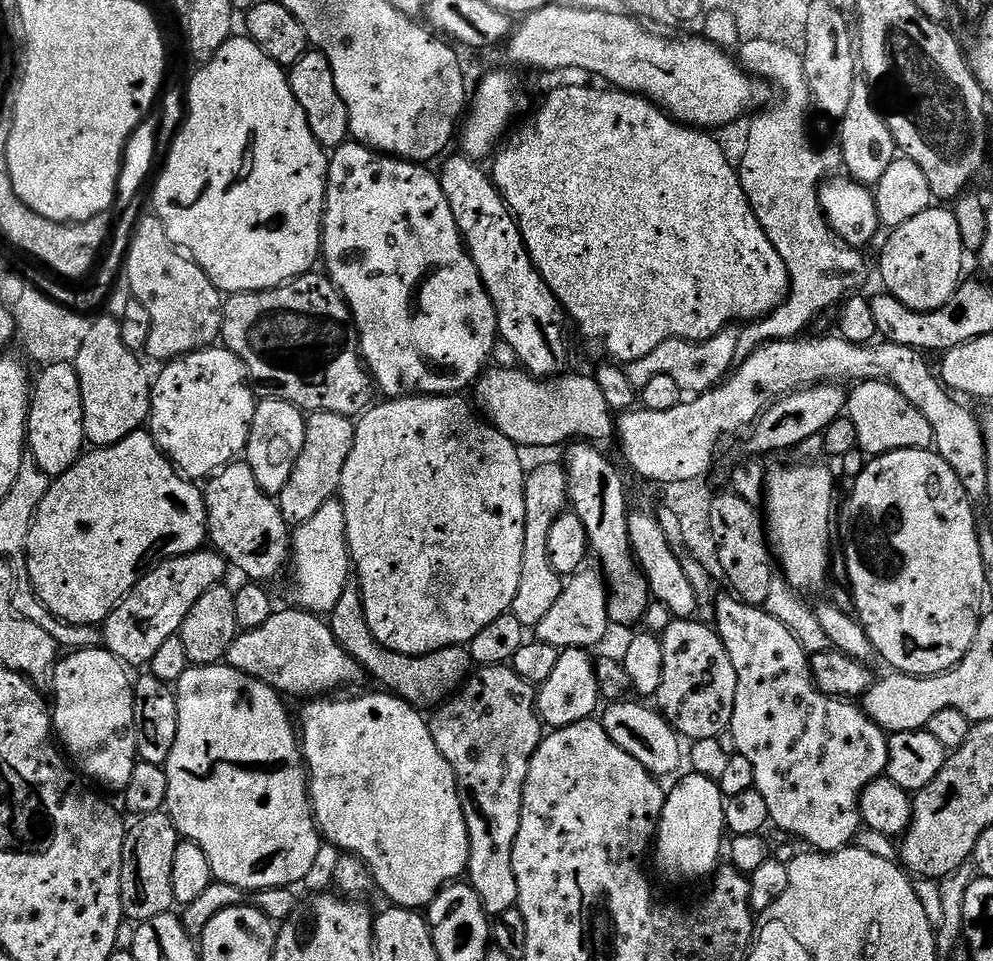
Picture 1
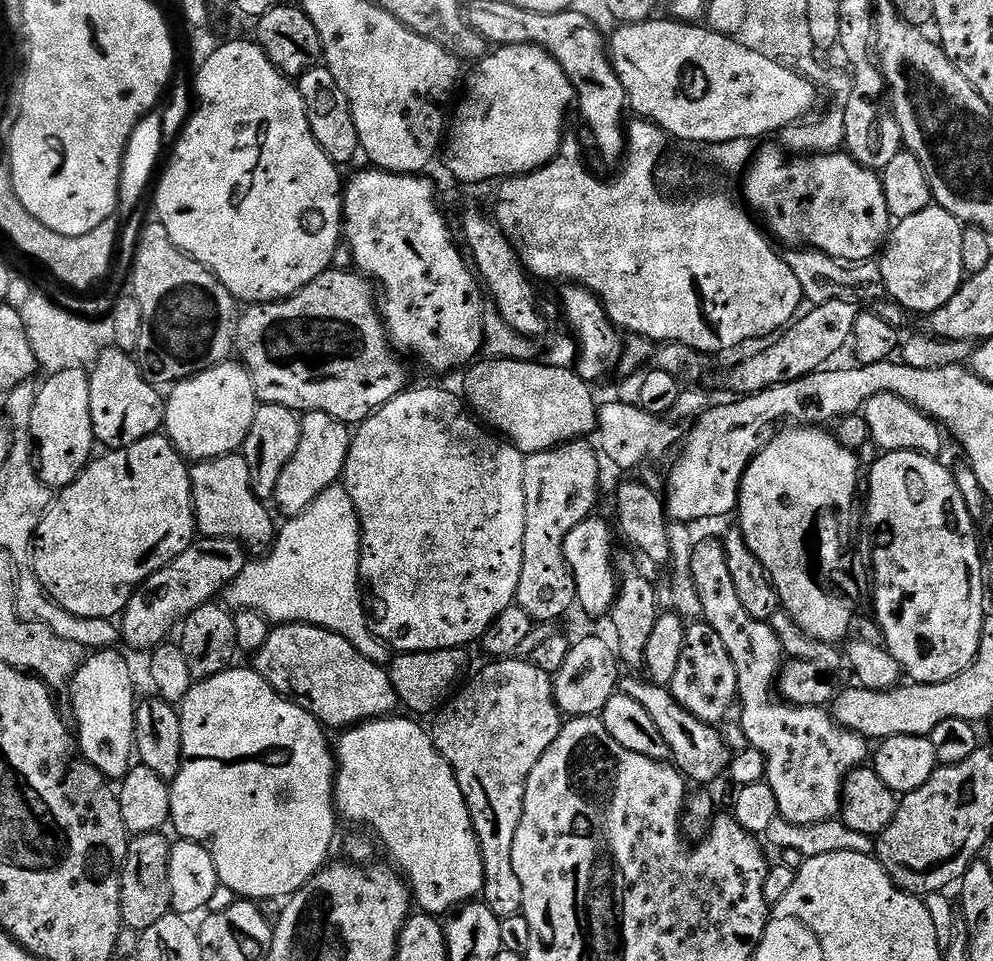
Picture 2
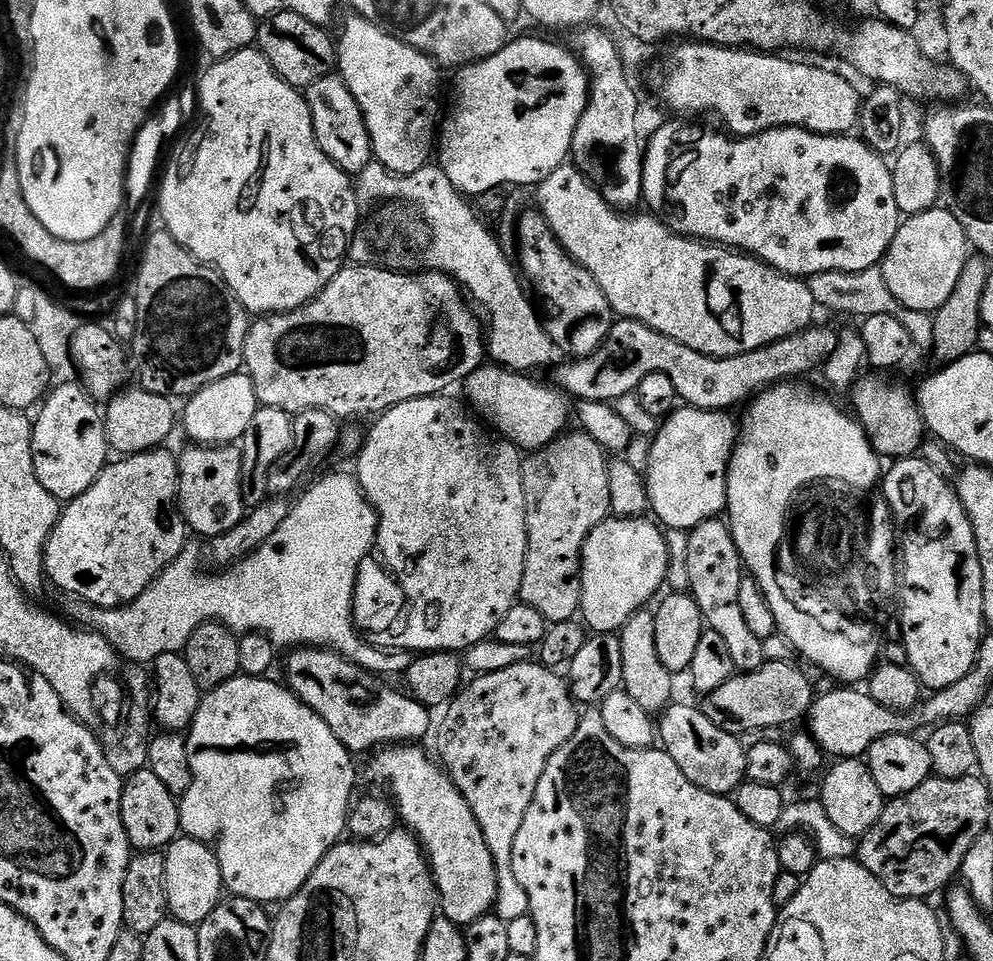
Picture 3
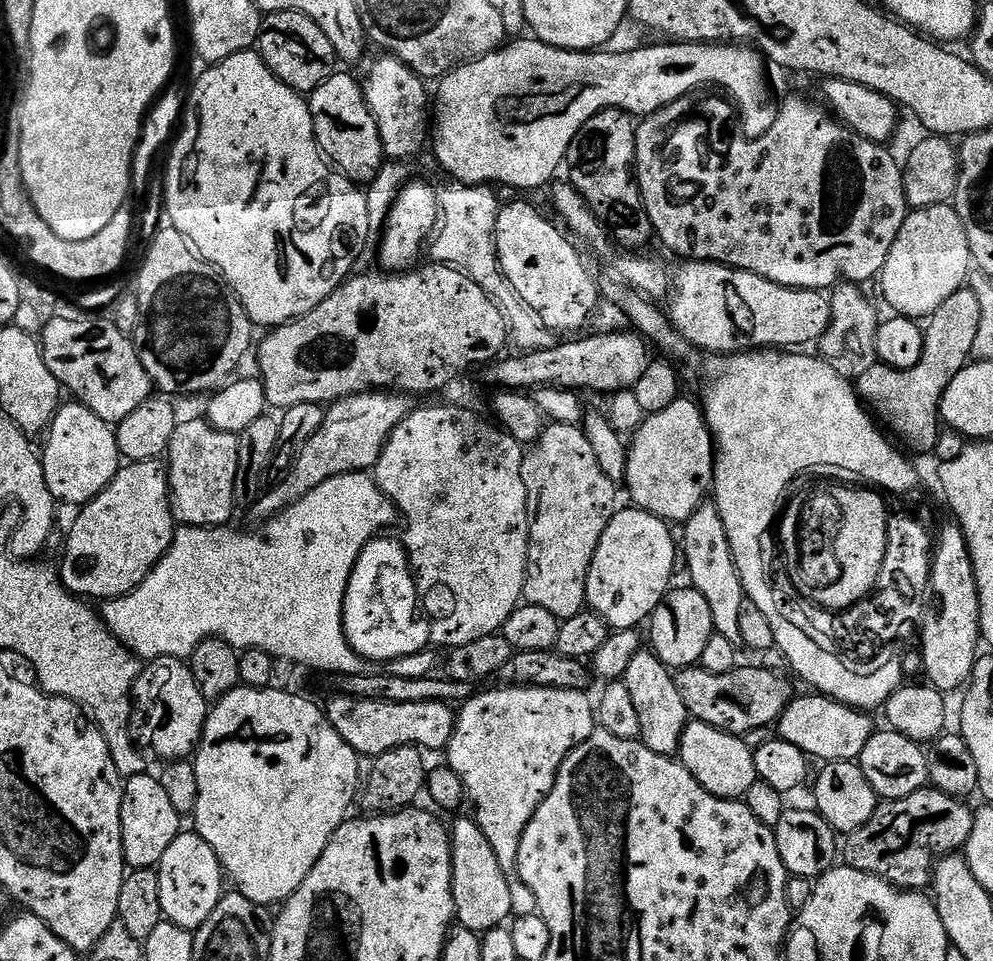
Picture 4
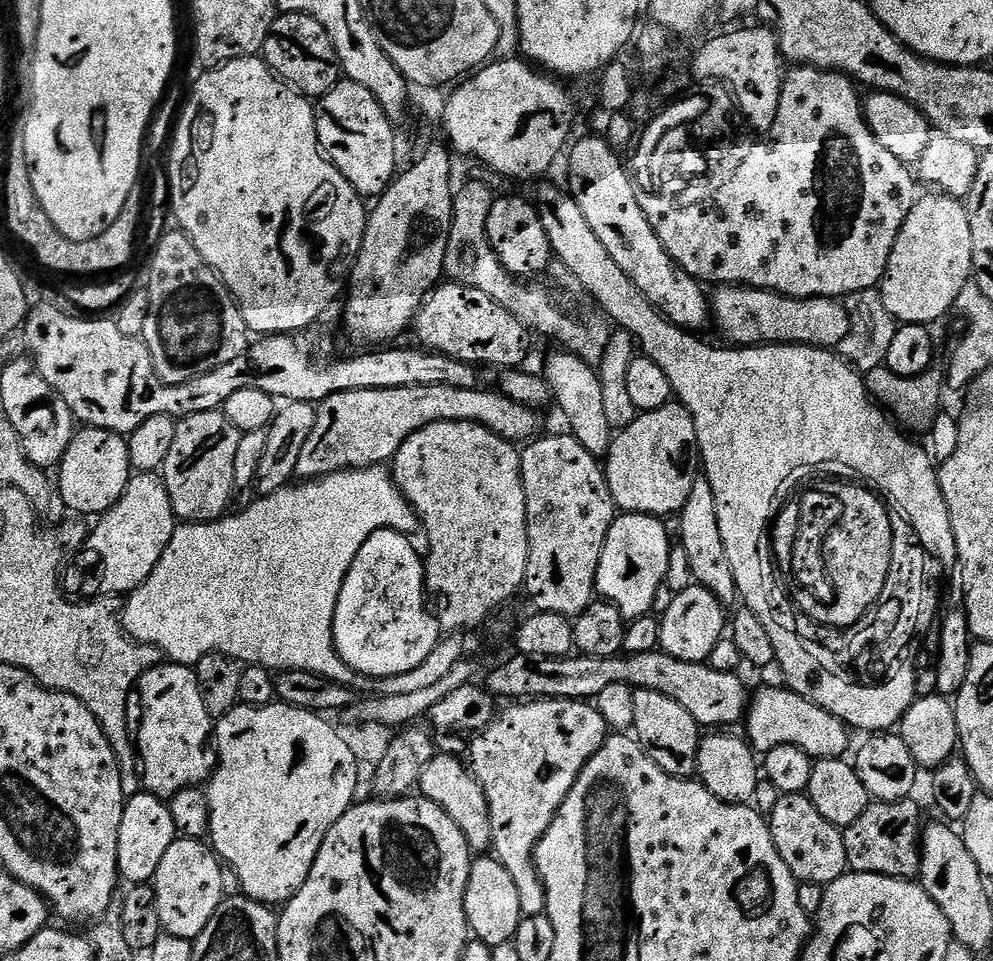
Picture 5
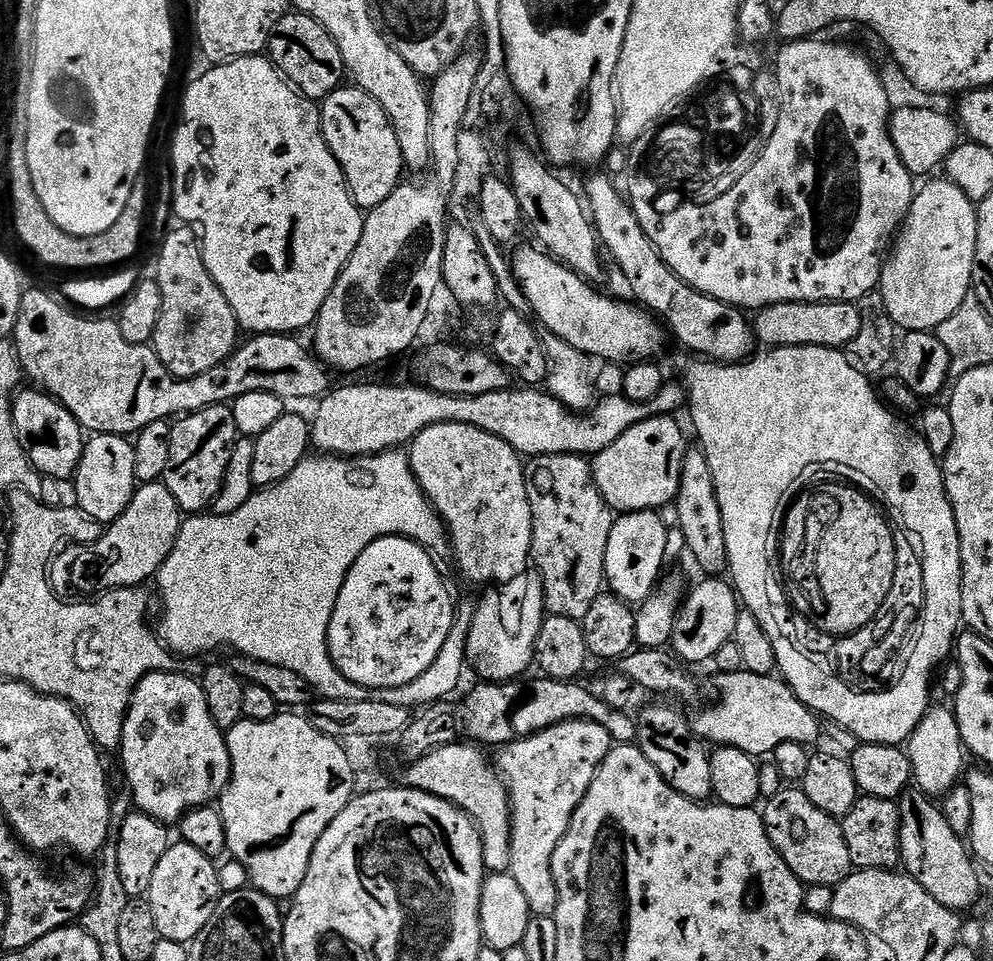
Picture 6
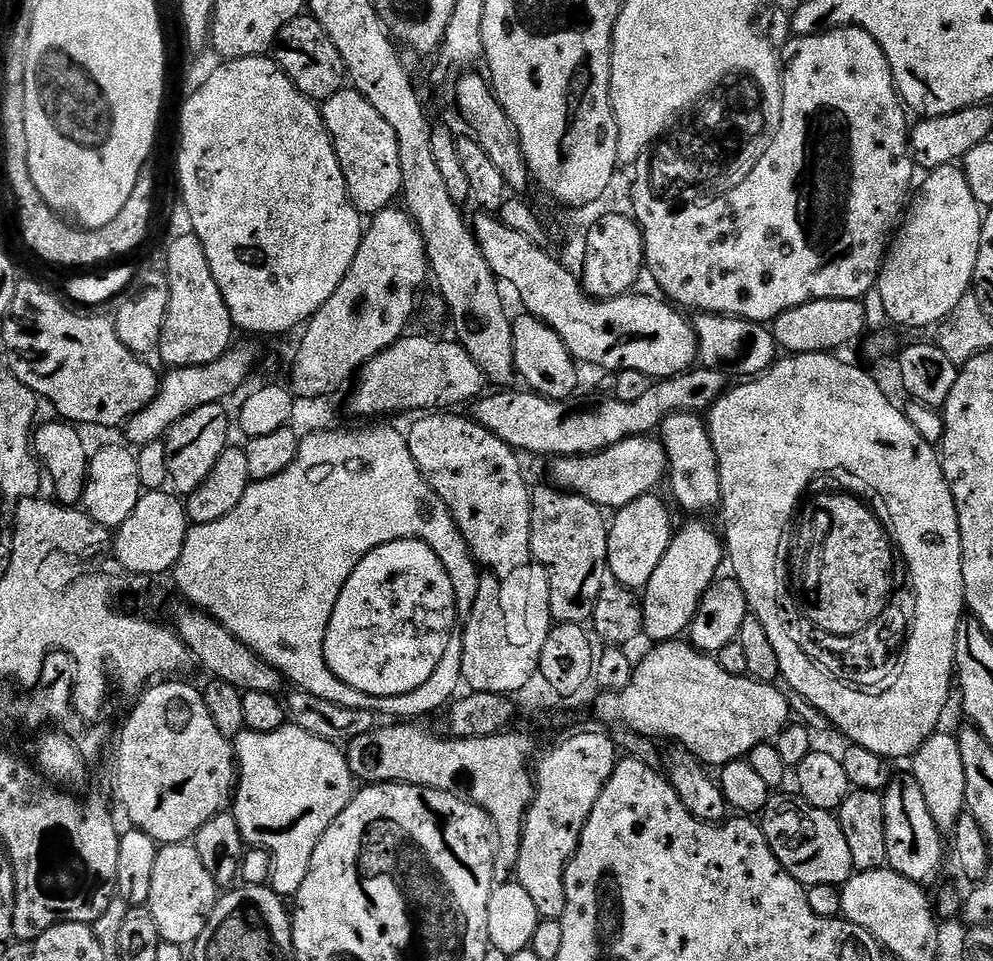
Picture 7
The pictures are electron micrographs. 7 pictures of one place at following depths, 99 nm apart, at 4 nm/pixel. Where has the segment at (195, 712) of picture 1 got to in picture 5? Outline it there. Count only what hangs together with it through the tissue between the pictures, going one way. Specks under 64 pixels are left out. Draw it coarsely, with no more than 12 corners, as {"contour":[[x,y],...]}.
{"contour":[[318,712],[214,724],[210,844],[283,906],[361,765]]}

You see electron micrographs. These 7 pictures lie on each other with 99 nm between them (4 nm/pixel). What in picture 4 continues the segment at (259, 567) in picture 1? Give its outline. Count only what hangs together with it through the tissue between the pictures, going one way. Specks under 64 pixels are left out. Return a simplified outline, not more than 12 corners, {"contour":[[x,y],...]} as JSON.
{"contour":[[181,419],[166,453],[172,518],[237,511],[240,437]]}

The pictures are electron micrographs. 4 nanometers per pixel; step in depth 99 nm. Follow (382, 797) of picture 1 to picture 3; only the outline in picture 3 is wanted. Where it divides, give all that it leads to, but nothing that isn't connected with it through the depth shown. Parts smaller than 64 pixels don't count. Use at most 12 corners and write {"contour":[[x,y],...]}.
{"contour":[[420,746],[375,756],[419,840],[439,911],[470,925],[496,906],[482,826]]}

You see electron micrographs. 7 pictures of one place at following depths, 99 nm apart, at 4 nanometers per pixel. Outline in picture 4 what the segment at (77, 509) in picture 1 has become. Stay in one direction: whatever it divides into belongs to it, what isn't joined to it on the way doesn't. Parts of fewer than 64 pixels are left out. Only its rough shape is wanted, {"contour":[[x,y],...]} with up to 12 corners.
{"contour":[[138,460],[89,504],[58,564],[77,598],[135,590],[172,545],[168,470]]}

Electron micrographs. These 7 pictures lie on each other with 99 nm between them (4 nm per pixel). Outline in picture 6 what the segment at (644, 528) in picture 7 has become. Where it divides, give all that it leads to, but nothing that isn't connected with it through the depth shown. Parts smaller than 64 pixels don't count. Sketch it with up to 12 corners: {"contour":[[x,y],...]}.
{"contour":[[656,510],[621,515],[606,542],[607,587],[633,606],[665,571]]}

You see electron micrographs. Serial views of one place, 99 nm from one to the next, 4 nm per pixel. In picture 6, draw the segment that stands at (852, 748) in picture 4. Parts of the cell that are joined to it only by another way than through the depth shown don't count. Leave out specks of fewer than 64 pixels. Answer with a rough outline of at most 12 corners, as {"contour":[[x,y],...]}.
{"contour":[[726,672],[690,723],[712,746],[767,757],[822,720],[775,675]]}

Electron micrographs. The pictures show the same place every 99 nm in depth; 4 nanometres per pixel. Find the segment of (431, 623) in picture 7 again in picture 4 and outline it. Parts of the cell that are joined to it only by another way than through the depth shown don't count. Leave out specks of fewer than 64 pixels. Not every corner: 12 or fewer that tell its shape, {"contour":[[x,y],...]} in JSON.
{"contour":[[399,539],[360,551],[344,633],[368,660],[425,651],[416,577]]}

